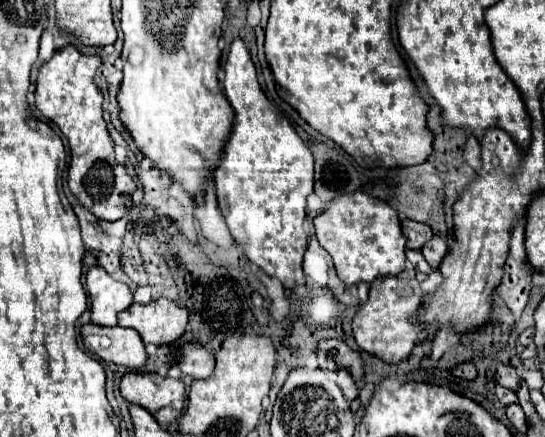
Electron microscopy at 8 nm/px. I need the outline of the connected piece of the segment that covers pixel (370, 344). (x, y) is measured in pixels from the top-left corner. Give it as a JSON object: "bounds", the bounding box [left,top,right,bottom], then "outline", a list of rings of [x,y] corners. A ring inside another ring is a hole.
{"bounds":[351,277,423,363],"outline":[[[389,277],[373,281],[367,303],[361,305],[361,309],[355,313],[351,323],[357,345],[365,353],[375,355],[385,363],[399,363],[401,359],[405,359],[415,347],[415,339],[419,333],[419,325],[409,323],[409,319],[417,313],[421,305],[421,297],[423,293],[417,281],[403,281],[395,289],[389,289]]]}

